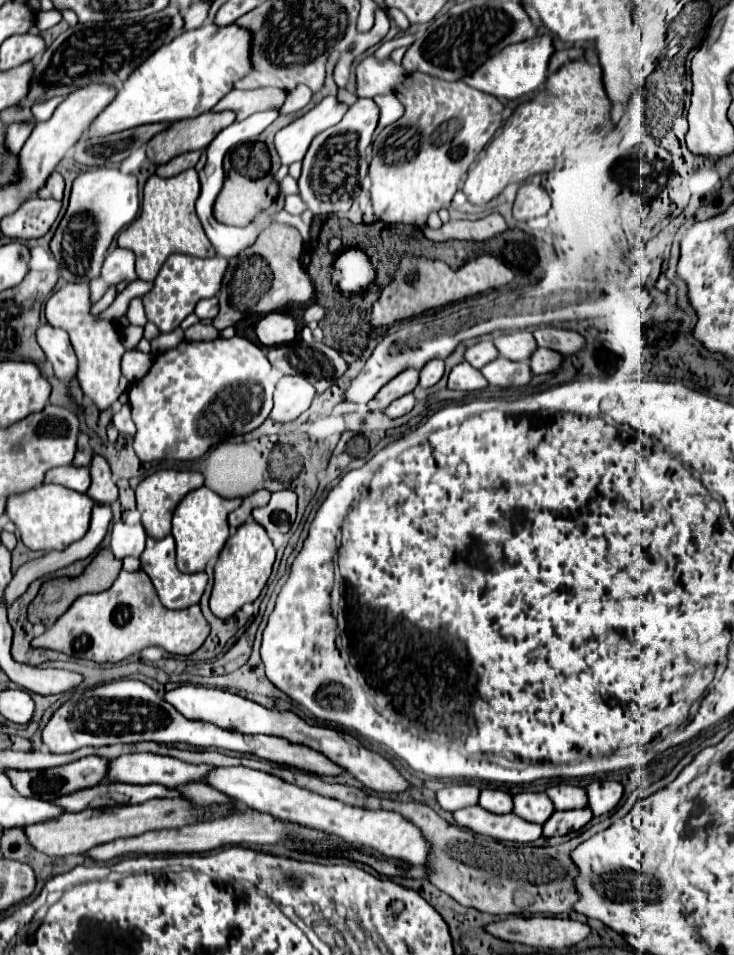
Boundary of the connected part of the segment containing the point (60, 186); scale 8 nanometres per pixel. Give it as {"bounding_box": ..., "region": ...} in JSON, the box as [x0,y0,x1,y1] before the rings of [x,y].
{"bounding_box":[38,172,64,200],"region":[[[52,172],[48,182],[44,184],[44,188],[38,192],[40,198],[54,198],[54,200],[62,200],[62,192],[64,192],[64,178],[58,172]]]}

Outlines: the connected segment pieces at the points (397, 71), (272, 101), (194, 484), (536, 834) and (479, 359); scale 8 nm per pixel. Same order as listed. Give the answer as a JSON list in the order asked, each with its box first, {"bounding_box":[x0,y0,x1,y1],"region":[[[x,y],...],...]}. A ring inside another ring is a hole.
[{"bounding_box":[356,56,406,98],"region":[[[366,56],[356,66],[356,94],[360,98],[374,98],[378,94],[390,94],[406,78],[406,70],[400,64],[394,64],[390,58],[378,62],[372,56]]]},{"bounding_box":[214,88,286,120],"region":[[[256,88],[256,90],[232,90],[216,106],[214,112],[234,110],[238,120],[244,120],[260,110],[280,108],[284,104],[286,92],[280,88]]]},{"bounding_box":[136,470,204,540],"region":[[[160,470],[152,476],[144,478],[140,486],[136,488],[136,504],[138,512],[142,514],[142,526],[146,534],[154,540],[160,540],[170,534],[170,520],[174,514],[174,508],[180,504],[180,500],[190,492],[204,484],[204,478],[200,472],[178,472],[178,470]]]},{"bounding_box":[454,806,542,842],"region":[[[482,806],[462,808],[456,810],[454,820],[458,826],[464,826],[476,834],[490,836],[494,840],[508,840],[508,842],[534,842],[542,836],[542,826],[526,822],[524,818],[510,814],[492,814]]]},{"bounding_box":[466,340,500,368],"region":[[[482,340],[482,342],[478,342],[478,344],[474,344],[474,346],[470,346],[470,348],[466,350],[466,360],[468,360],[474,368],[482,368],[482,366],[486,366],[488,362],[496,360],[498,356],[500,356],[500,352],[496,350],[496,346],[494,346],[492,340]]]}]

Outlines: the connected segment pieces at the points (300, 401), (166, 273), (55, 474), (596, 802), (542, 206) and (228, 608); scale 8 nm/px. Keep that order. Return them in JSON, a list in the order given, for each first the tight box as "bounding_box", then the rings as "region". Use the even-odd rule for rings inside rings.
[{"bounding_box":[270,376,316,422],"region":[[[282,376],[274,390],[274,408],[270,418],[274,422],[292,422],[310,408],[316,390],[304,376]]]},{"bounding_box":[142,254,228,332],"region":[[[186,254],[170,256],[162,264],[152,290],[142,296],[146,318],[150,322],[154,322],[160,332],[170,332],[170,330],[178,328],[180,322],[188,314],[194,312],[194,306],[198,300],[212,298],[220,290],[226,266],[228,266],[228,262],[220,256],[216,256],[216,258],[196,258],[196,256],[186,256]]]},{"bounding_box":[44,466,90,492],"region":[[[60,466],[60,468],[52,468],[46,472],[44,476],[46,484],[60,484],[78,492],[86,492],[90,486],[90,476],[88,476],[88,468],[76,468],[76,466]]]},{"bounding_box":[586,780,622,816],"region":[[[596,780],[586,786],[588,792],[588,808],[594,812],[594,816],[602,816],[610,810],[614,810],[622,798],[622,784],[614,780]]]},{"bounding_box":[512,182,550,222],"region":[[[524,182],[518,188],[514,206],[512,206],[512,216],[518,222],[526,222],[536,216],[544,216],[550,210],[550,198],[542,186]]]},{"bounding_box":[210,522,276,618],"region":[[[258,522],[242,524],[236,530],[236,534],[228,538],[214,566],[214,588],[210,596],[212,614],[216,614],[218,618],[230,618],[244,604],[254,602],[260,596],[262,588],[266,586],[274,560],[276,560],[276,548],[268,538],[266,530]]]}]

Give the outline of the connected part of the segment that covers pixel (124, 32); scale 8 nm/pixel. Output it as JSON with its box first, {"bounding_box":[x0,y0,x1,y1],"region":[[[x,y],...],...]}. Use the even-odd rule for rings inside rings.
{"bounding_box":[22,4,184,108],"region":[[[176,4],[150,14],[140,22],[132,20],[108,20],[108,22],[86,22],[68,28],[60,34],[40,58],[34,62],[34,78],[30,94],[22,100],[22,106],[32,108],[38,102],[46,102],[54,96],[68,96],[74,90],[90,84],[106,84],[118,88],[152,52],[172,42],[184,28],[184,20]]]}

